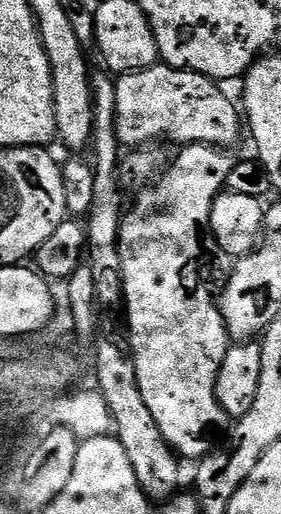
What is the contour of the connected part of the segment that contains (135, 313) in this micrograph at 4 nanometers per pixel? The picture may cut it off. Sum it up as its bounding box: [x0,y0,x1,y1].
[118,143,236,461]

